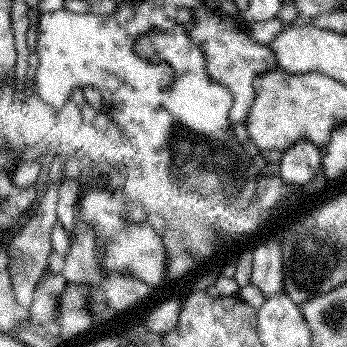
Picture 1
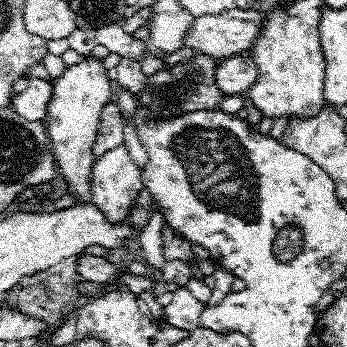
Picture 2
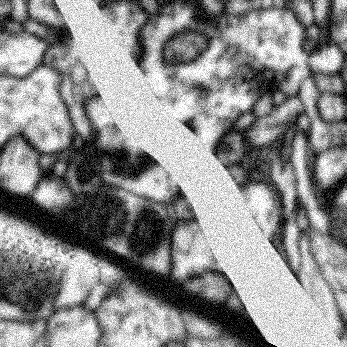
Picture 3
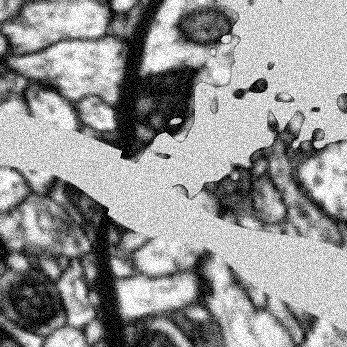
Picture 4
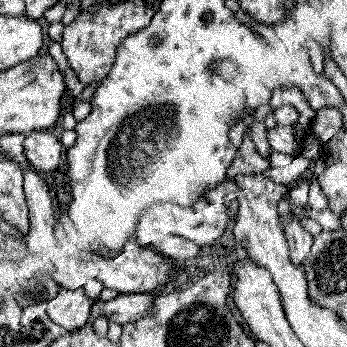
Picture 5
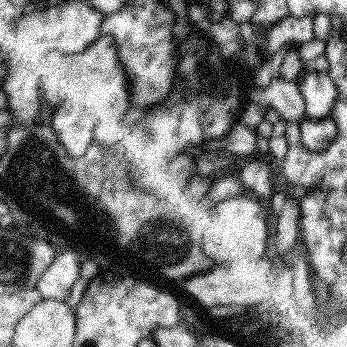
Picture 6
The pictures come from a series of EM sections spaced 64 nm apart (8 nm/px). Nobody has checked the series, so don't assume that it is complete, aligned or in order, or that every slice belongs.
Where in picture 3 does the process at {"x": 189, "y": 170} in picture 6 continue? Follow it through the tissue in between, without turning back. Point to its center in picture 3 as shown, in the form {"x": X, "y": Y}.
{"x": 232, "y": 149}

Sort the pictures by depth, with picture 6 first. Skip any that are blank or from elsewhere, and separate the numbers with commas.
6, 3, 1, 4, 2, 5

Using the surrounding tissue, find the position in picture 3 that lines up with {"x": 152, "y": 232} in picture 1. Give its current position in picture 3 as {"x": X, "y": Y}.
{"x": 172, "y": 226}

